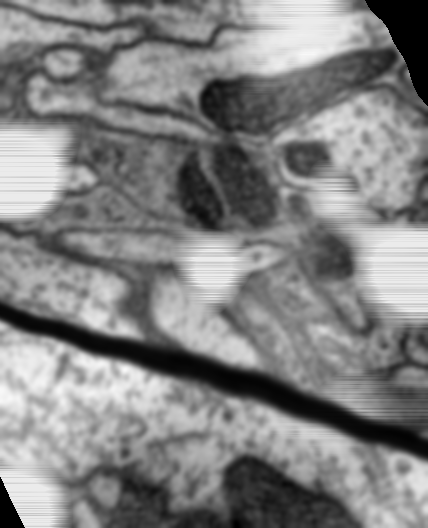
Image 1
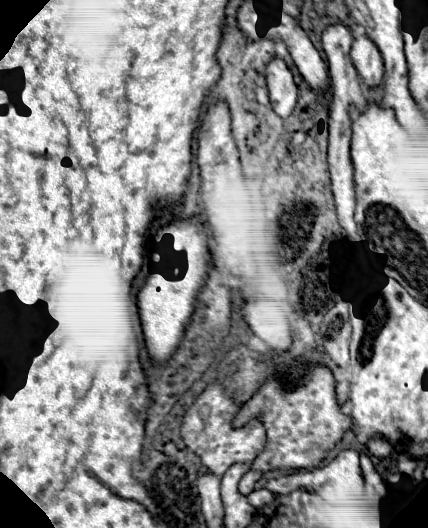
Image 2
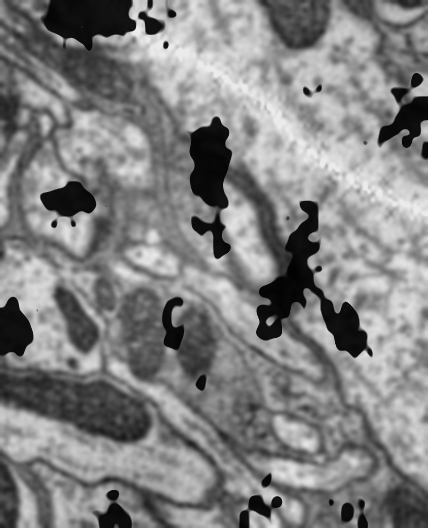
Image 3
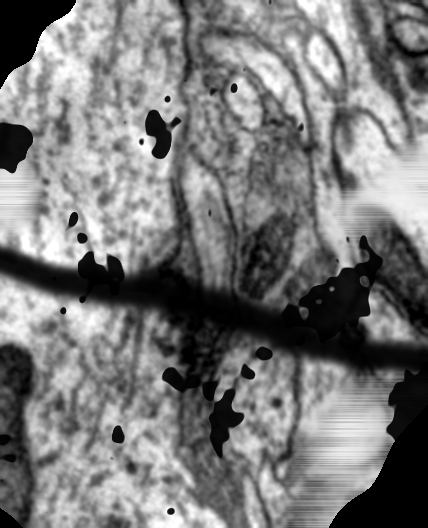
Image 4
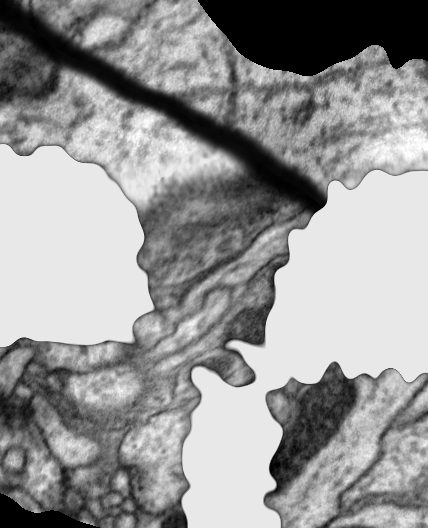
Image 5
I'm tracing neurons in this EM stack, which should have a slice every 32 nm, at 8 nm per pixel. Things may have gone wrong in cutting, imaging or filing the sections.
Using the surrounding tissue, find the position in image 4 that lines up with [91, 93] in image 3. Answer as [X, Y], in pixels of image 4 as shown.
[228, 465]

